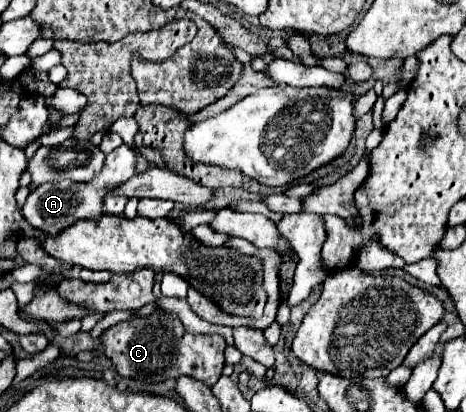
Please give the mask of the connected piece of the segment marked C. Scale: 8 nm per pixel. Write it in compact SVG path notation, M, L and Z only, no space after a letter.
M156 309L146 317L132 317L122 321L100 335L102 353L112 361L120 377L128 377L144 383L162 383L188 375L212 387L224 367L226 341L222 335L194 335L188 333L182 321L168 311Z

